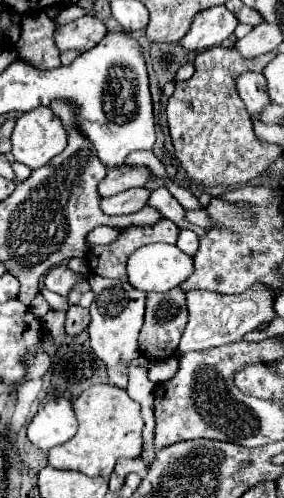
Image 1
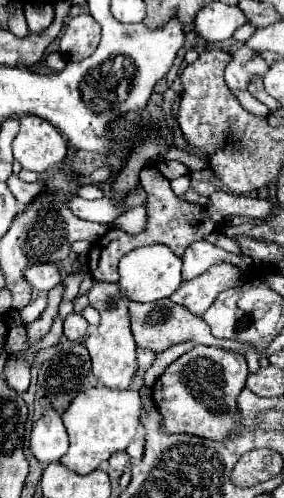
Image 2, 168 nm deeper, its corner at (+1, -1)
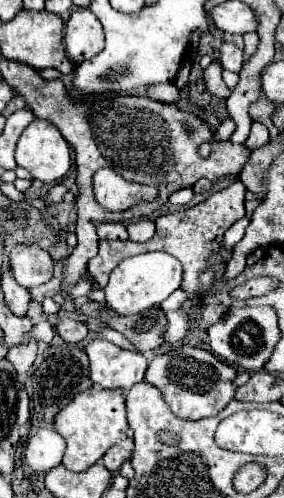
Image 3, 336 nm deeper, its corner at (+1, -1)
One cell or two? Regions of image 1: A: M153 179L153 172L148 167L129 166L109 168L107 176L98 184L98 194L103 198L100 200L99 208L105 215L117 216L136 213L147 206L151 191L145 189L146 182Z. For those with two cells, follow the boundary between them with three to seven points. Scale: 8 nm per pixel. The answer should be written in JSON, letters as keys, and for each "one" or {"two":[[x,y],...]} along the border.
{"A":{"two":[[143,188],[141,186],[128,188],[103,198]]}}

